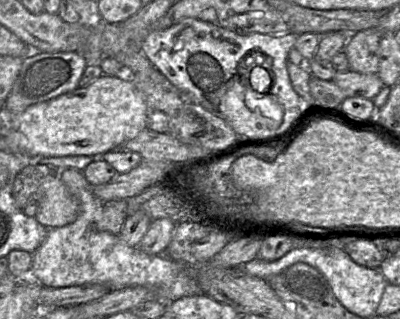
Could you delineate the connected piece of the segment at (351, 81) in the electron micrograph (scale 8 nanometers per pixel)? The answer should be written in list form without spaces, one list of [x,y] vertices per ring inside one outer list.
[[[337,71],[332,79],[349,97],[363,97],[372,100],[384,86],[377,74],[362,74],[355,71]]]

